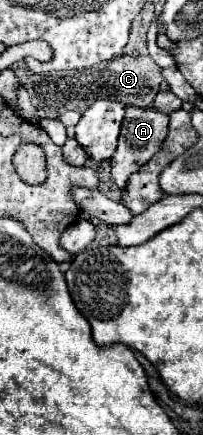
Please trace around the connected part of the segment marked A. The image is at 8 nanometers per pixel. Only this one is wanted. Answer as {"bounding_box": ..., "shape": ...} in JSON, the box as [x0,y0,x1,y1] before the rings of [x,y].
{"bounding_box":[109,106,169,190],"shape":[[[131,106],[127,110],[127,116],[121,126],[119,146],[113,154],[113,158],[109,160],[111,162],[111,176],[113,176],[115,184],[119,186],[119,190],[125,190],[129,176],[133,172],[137,172],[143,164],[147,164],[161,150],[167,132],[169,132],[169,116],[167,114],[161,114],[161,112],[155,112],[149,108],[143,110],[143,108],[135,108],[135,106]]]}

